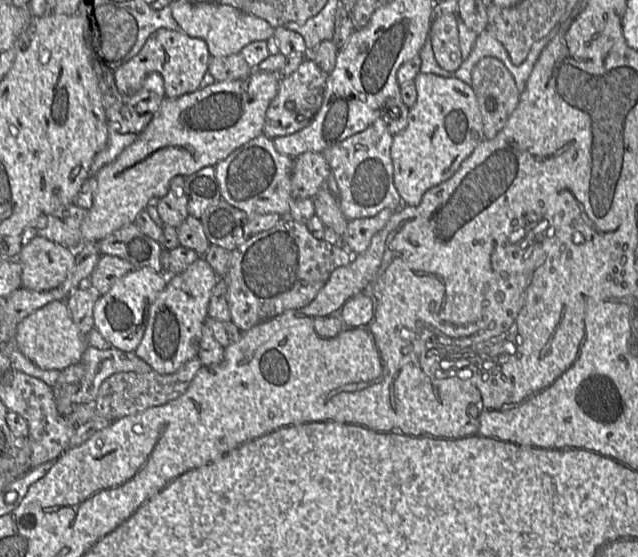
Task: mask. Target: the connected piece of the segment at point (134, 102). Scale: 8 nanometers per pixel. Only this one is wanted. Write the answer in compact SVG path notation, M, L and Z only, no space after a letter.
M93 65L98 80L98 87L101 93L101 100L105 109L106 118L113 127L120 133L139 134L152 120L165 98L163 77L158 72L152 72L146 76L141 88L133 95L121 94L115 83L114 71Z

